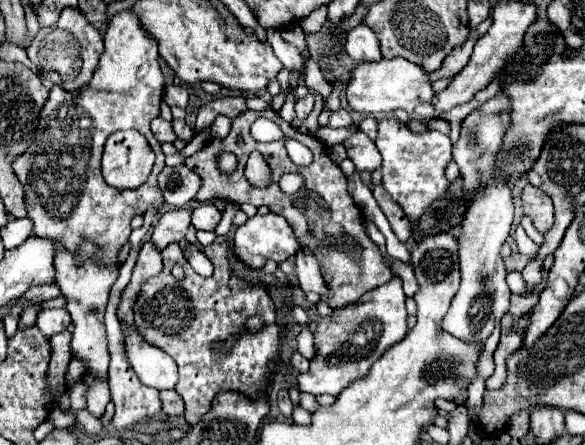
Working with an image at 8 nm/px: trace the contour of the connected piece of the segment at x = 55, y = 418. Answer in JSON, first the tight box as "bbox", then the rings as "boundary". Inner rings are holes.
{"bbox":[46,404,74,428],"boundary":[[[54,404],[54,408],[52,408],[52,412],[48,414],[48,420],[46,420],[46,422],[50,422],[54,428],[68,428],[68,426],[74,424],[74,414],[62,412],[62,410]]]}

